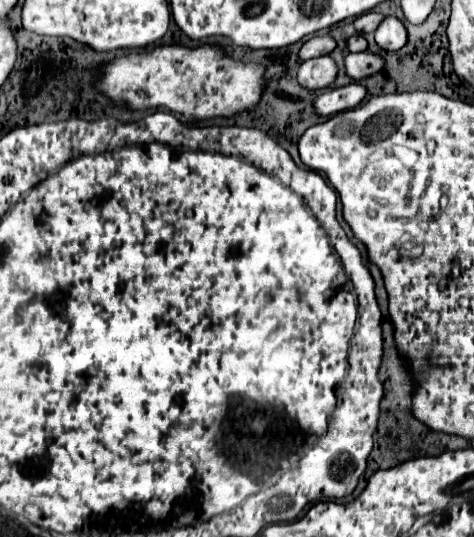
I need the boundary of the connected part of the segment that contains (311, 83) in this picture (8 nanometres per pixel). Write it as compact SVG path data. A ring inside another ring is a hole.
M330 56L306 60L298 70L298 84L308 90L328 88L334 84L334 78L336 78L336 64Z

